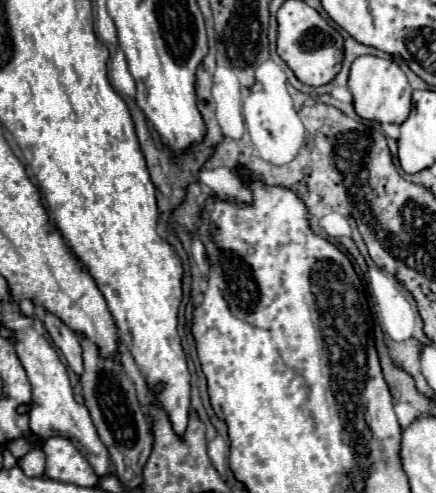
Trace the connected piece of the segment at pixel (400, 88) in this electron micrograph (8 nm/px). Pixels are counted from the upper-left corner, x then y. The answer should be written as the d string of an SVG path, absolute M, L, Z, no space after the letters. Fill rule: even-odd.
M361 56L353 62L351 74L349 74L349 90L353 94L355 112L365 120L375 122L391 122L391 124L403 124L411 112L411 94L413 88L407 82L405 72L387 58L379 56Z

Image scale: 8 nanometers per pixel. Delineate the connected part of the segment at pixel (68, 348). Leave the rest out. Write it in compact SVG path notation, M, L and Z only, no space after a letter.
M45 314L45 320L43 320L49 336L53 338L55 346L63 352L69 368L81 376L83 374L83 350L81 350L81 342L79 342L79 336L75 332L71 332L57 316L53 314Z

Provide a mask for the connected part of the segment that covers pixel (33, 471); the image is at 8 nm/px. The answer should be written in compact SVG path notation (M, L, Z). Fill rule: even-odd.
M23 456L23 460L19 460L17 464L27 476L43 476L45 456Z

